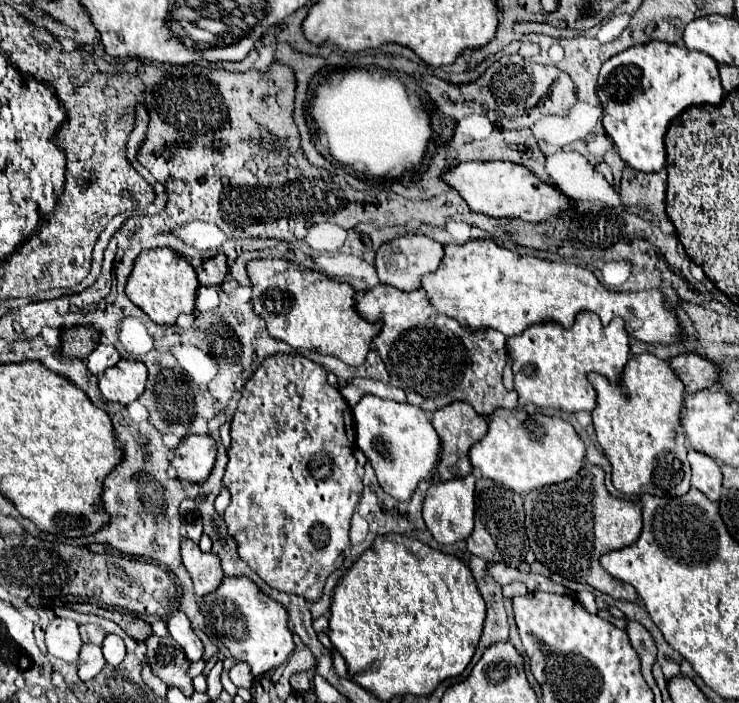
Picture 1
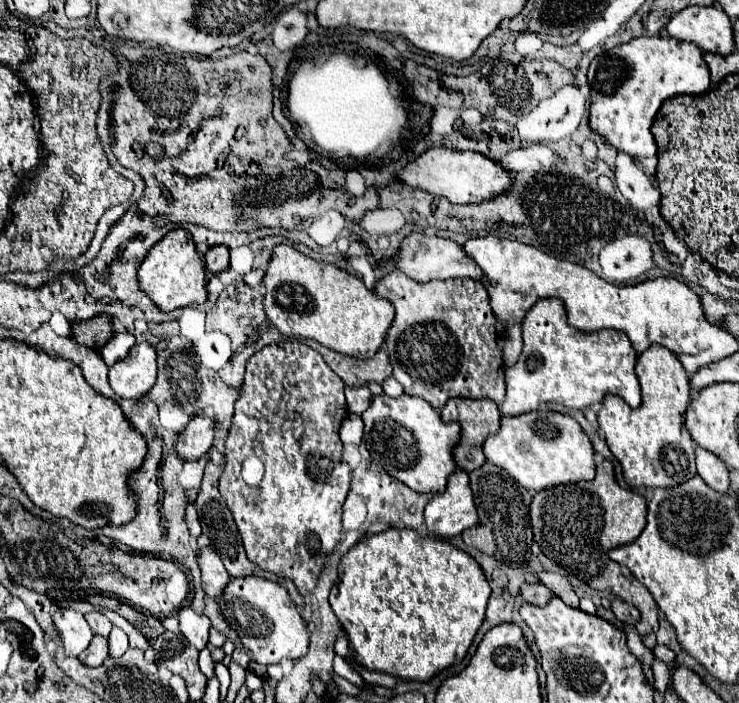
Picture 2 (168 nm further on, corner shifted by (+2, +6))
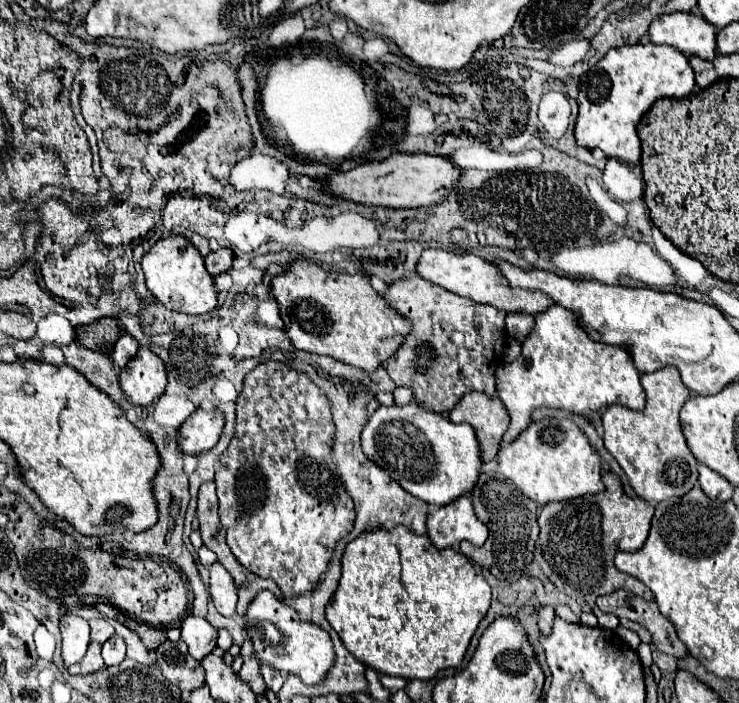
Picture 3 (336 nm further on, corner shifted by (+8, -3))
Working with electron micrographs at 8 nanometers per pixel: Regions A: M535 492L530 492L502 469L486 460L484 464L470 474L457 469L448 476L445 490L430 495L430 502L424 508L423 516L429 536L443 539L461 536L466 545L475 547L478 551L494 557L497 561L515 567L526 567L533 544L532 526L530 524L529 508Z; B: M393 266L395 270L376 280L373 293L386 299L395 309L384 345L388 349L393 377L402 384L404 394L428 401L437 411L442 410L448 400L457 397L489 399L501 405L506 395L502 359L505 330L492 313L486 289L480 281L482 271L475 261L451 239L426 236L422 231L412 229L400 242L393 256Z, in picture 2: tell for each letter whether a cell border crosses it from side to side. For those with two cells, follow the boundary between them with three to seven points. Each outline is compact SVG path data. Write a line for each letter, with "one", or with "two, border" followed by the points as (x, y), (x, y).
A: two, border (469, 474), (469, 487), (473, 494), (478, 522), (474, 526), (469, 526), (461, 535)
B: two, border (395, 270), (418, 282), (456, 276), (466, 276), (479, 281)

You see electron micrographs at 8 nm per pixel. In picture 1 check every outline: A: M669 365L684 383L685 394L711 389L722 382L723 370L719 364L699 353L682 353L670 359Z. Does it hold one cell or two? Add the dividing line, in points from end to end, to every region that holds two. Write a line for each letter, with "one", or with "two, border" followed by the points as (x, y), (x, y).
A: one

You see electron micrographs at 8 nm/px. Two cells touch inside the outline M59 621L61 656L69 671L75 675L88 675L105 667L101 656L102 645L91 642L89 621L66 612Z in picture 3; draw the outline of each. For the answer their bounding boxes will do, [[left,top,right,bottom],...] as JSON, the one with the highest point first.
[[59,612,91,668],[69,642,105,675]]

